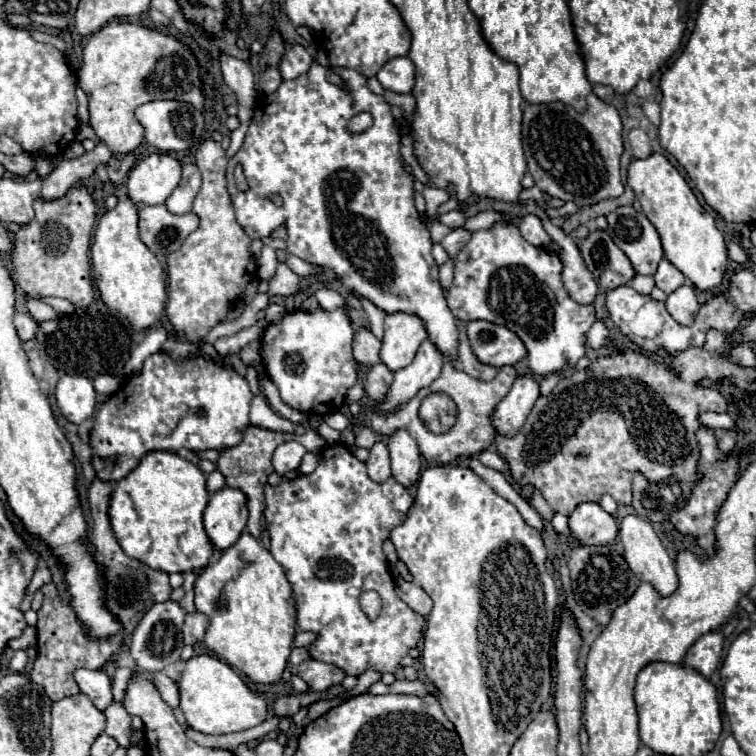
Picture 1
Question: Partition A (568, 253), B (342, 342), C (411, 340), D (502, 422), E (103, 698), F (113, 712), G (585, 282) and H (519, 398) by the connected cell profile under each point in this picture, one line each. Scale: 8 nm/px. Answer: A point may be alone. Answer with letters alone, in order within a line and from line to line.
A G
B
C
D H
E
F

